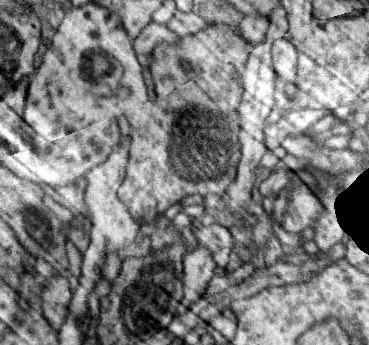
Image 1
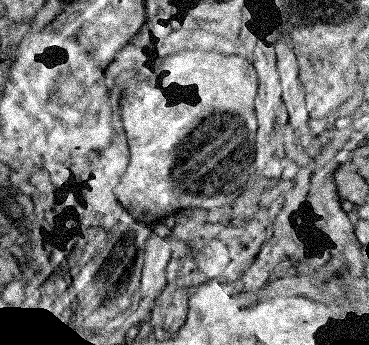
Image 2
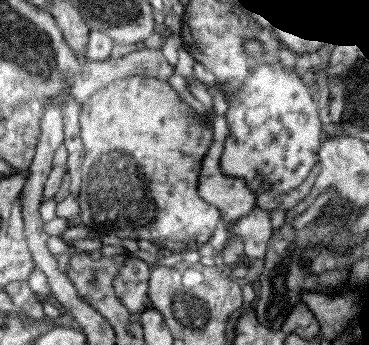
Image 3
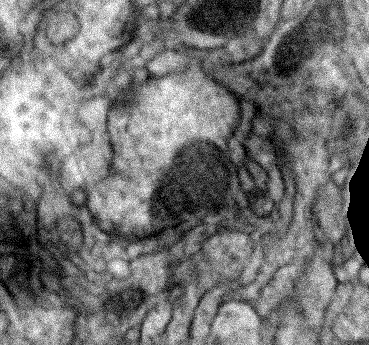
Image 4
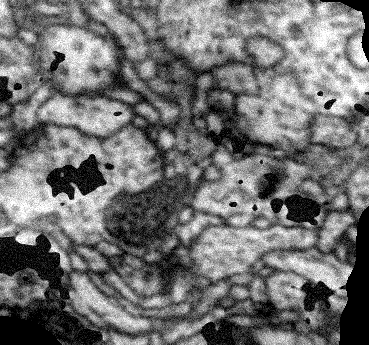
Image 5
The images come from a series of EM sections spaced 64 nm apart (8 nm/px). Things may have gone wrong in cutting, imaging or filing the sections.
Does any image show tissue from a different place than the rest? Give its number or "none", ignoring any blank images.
none

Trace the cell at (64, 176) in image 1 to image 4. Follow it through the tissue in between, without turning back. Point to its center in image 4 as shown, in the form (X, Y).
(34, 104)

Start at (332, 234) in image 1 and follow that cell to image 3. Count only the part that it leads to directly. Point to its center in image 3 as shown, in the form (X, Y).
(9, 263)

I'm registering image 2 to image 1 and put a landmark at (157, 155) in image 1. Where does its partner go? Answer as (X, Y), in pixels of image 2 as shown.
(158, 162)

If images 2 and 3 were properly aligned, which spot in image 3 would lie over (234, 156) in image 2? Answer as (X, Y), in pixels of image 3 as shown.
(100, 190)

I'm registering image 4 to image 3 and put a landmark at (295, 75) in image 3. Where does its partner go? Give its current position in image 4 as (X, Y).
(21, 54)

